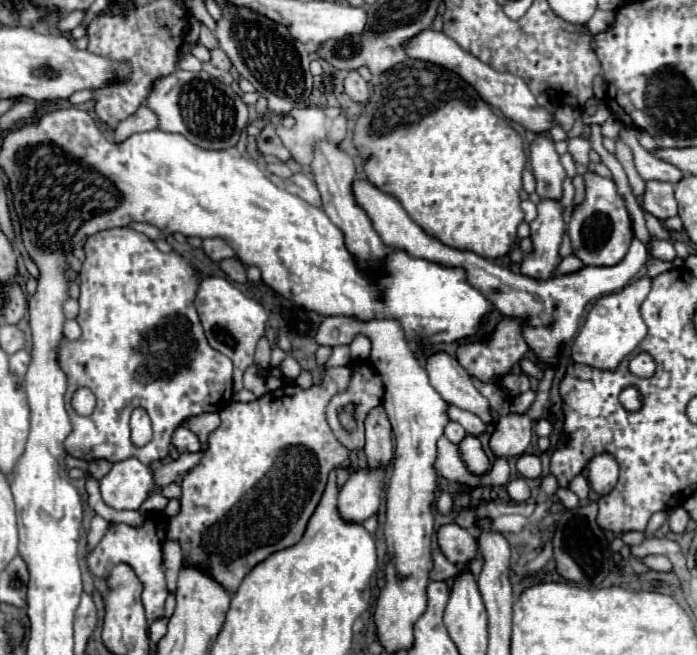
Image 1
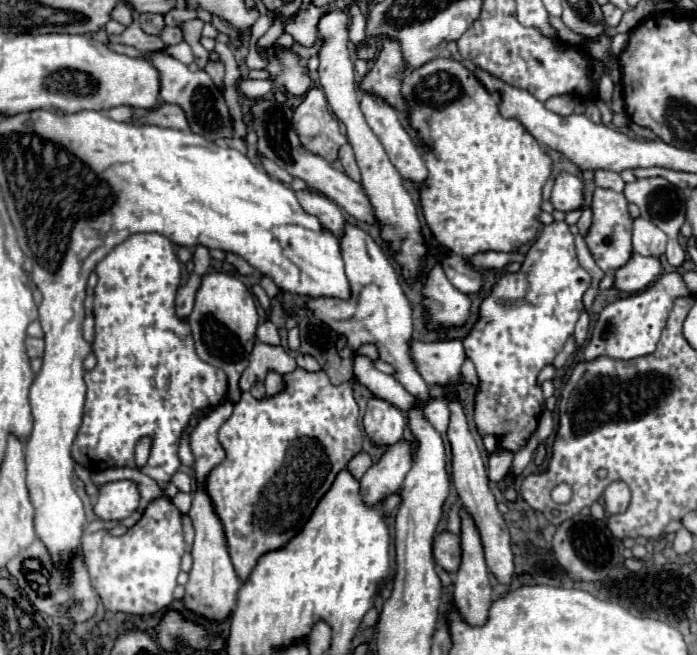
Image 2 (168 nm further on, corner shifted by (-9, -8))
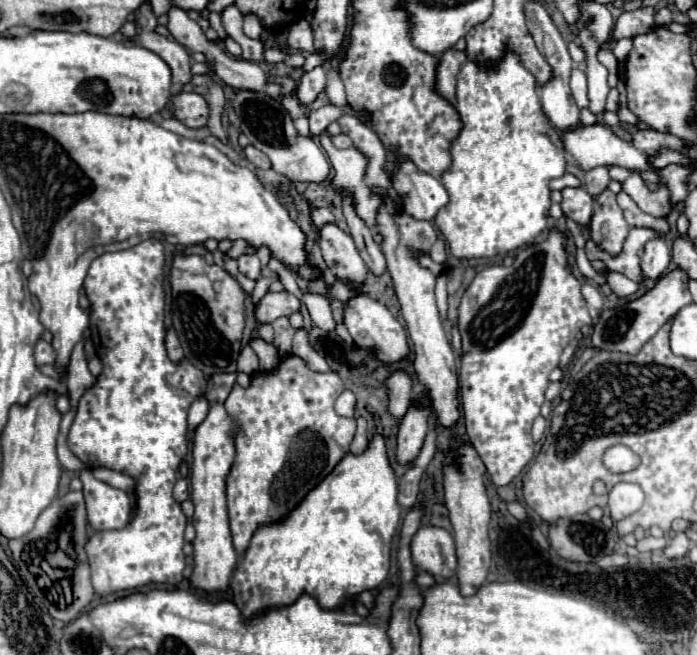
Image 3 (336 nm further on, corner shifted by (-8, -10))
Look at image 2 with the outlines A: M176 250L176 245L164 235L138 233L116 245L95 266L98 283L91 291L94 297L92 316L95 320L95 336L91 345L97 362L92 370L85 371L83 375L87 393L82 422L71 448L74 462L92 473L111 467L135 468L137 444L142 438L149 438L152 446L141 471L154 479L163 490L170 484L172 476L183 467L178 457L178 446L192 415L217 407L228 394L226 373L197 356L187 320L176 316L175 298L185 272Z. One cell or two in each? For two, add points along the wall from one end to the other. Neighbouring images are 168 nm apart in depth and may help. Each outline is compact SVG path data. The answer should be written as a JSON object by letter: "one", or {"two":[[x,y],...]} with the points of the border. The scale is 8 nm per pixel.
{"A":"one"}

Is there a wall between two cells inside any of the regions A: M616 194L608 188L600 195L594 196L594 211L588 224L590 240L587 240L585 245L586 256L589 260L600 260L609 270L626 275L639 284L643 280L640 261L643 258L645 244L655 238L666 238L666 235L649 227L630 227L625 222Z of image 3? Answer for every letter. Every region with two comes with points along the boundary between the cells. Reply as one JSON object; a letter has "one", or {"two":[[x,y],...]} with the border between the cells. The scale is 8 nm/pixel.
{"A":{"two":[[630,227],[621,250],[614,255],[601,250],[590,240]]}}

